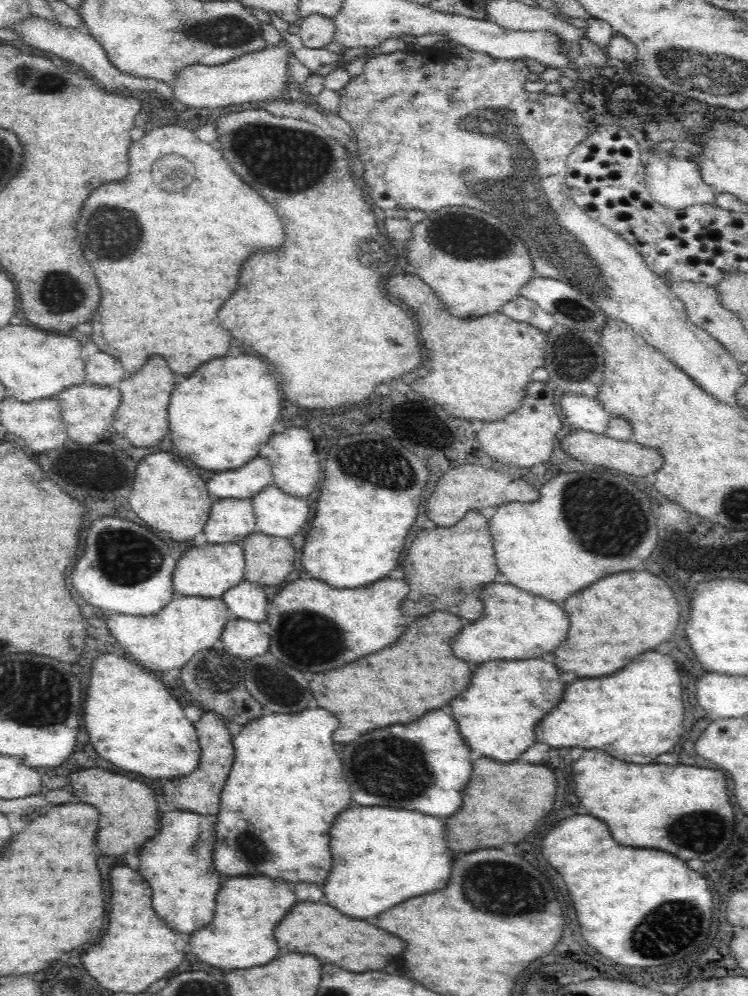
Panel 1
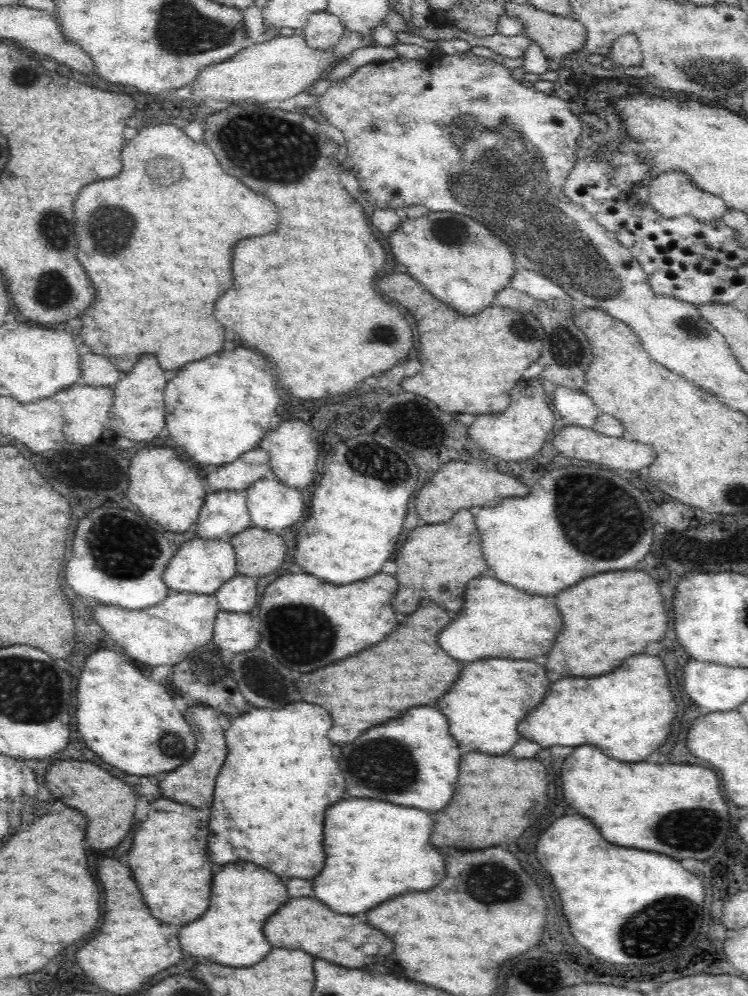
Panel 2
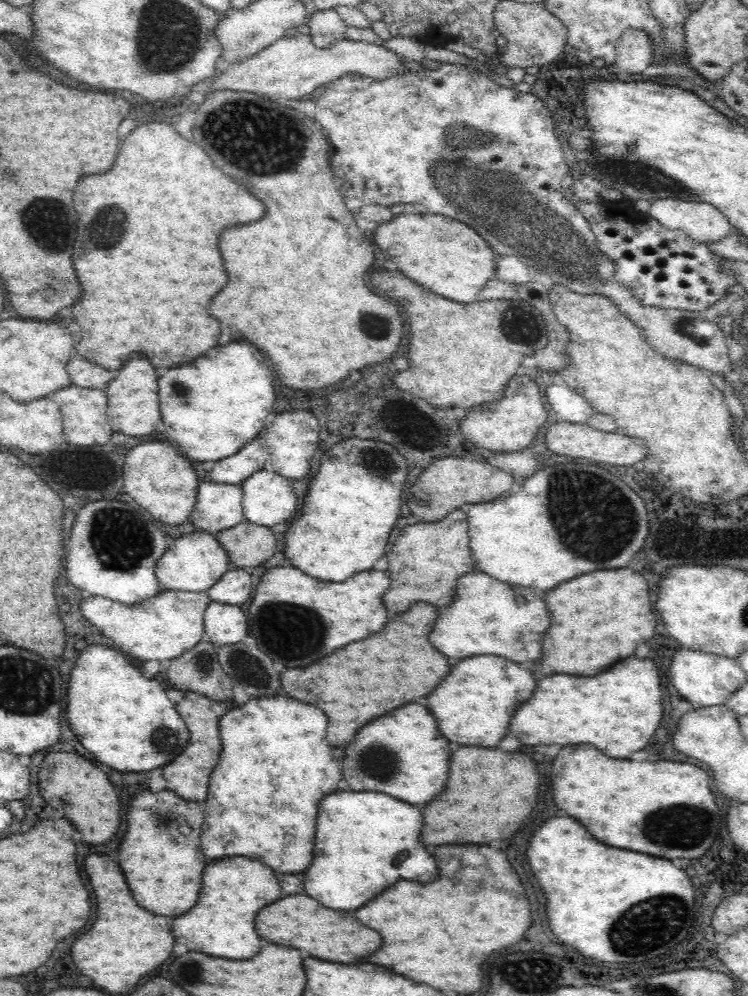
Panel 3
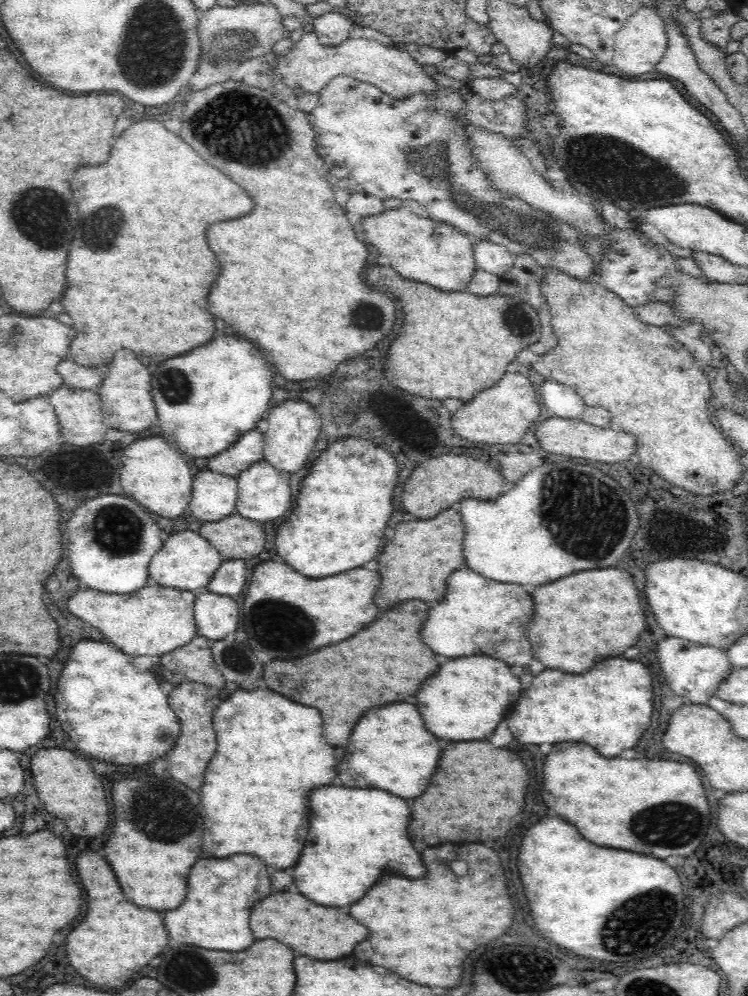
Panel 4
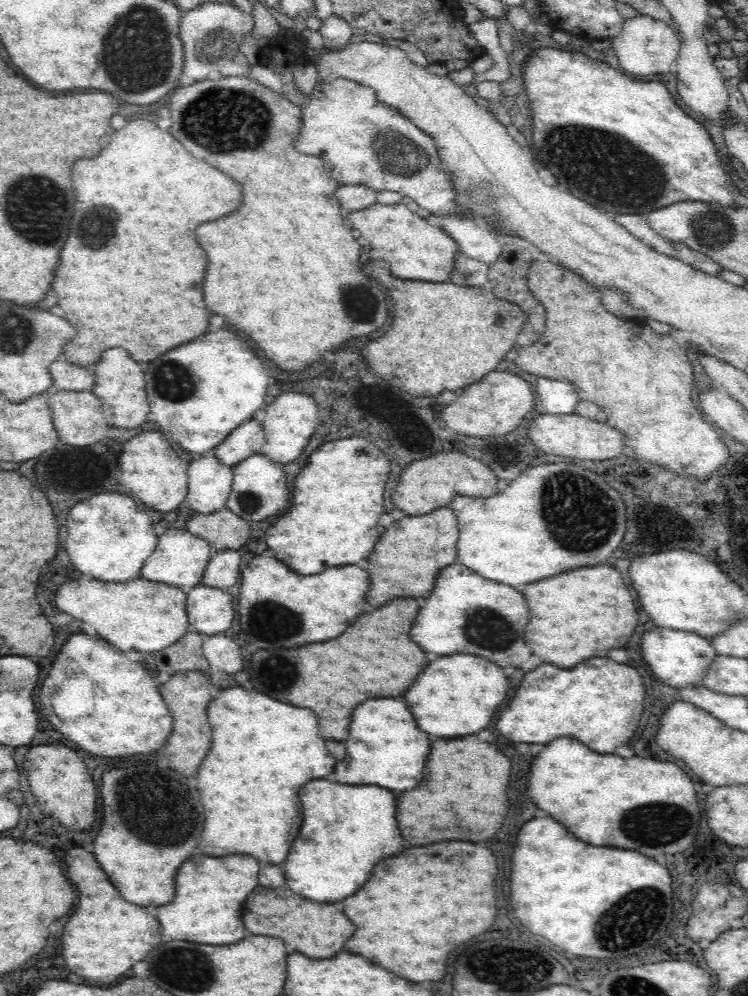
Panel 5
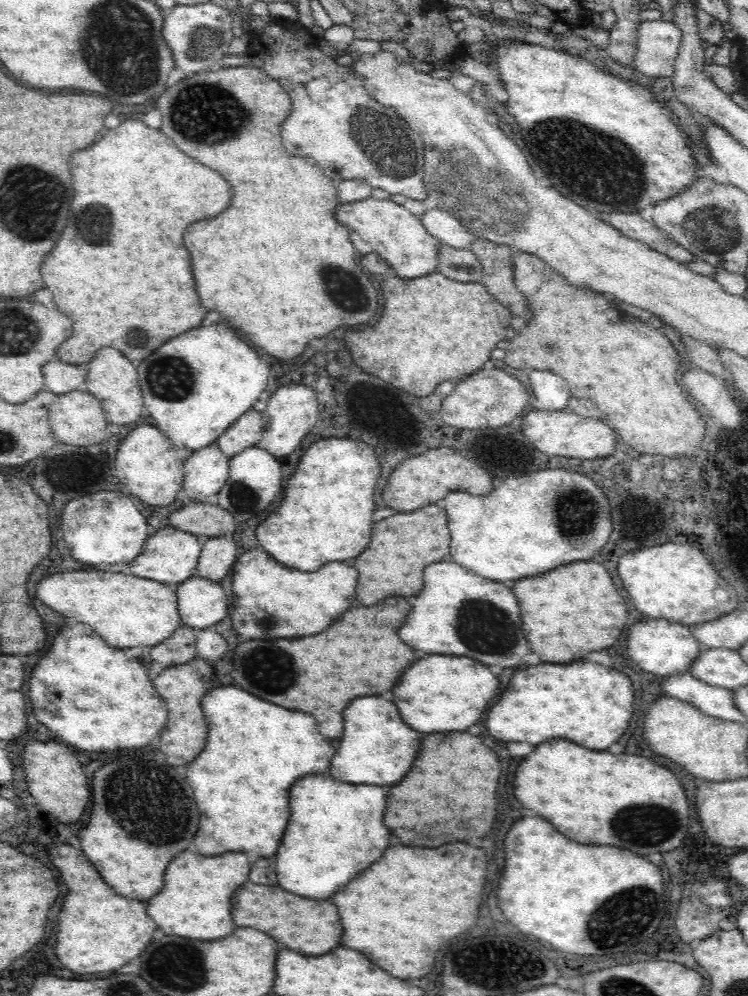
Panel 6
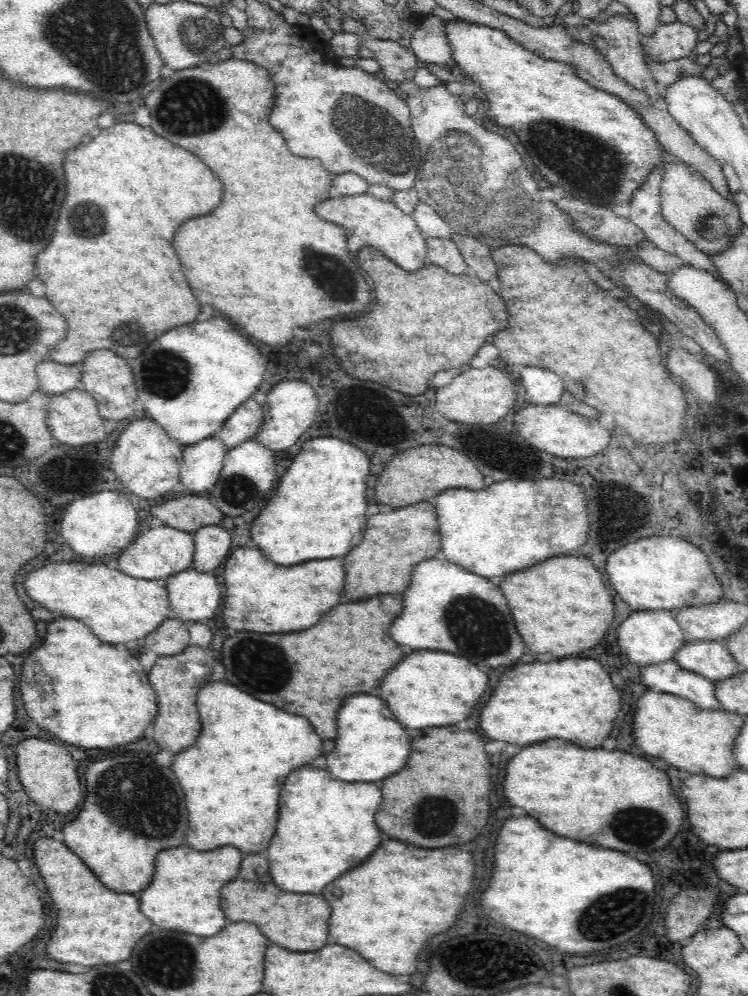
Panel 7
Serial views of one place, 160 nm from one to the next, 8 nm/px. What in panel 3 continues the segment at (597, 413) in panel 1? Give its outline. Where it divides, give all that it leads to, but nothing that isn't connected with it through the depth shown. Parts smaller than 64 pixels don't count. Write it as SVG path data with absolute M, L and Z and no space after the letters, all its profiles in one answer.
M552 384L546 389L547 400L554 409L554 420L572 424L586 423L595 413L590 403L576 391L565 385Z

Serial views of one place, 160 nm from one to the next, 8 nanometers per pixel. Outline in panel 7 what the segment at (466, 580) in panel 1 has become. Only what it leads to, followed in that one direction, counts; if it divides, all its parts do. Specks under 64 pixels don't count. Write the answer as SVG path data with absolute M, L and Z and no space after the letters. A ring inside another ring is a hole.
M433 501L419 502L412 506L398 508L396 516L392 514L390 518L376 516L370 520L370 530L366 534L364 544L346 556L344 568L346 568L348 576L346 576L344 596L352 602L360 602L364 598L382 594L382 588L388 584L392 584L396 588L396 590L394 588L388 590L388 594L404 592L410 584L412 568L416 564L420 564L422 560L434 558L440 551L442 551L440 527ZM394 526L396 526L396 550L392 550L392 546L376 546L376 544L384 544L382 540L386 540L386 536L394 532ZM386 570L394 570L394 572L386 572Z

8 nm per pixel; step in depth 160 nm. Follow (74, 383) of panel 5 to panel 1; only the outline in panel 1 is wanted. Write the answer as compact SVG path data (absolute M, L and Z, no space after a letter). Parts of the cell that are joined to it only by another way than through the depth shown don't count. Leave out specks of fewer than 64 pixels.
M98 352L85 360L86 376L92 378L92 383L98 386L116 387L120 386L124 378L124 366L120 360Z

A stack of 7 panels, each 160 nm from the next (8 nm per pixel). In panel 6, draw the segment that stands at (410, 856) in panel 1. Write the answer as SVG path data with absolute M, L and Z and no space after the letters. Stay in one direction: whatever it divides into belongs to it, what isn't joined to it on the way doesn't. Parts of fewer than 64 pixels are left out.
M306 776L298 780L292 788L292 822L276 856L280 886L302 898L318 900L344 890L388 846L390 830L384 824L384 812L386 790L380 786L340 784L330 776Z

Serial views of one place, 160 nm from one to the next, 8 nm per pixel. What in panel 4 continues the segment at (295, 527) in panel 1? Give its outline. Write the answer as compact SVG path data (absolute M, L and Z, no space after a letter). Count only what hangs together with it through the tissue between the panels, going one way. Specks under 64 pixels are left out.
M263 460L251 464L250 468L240 472L236 479L238 485L236 508L238 514L244 518L254 522L272 522L288 512L290 502L292 502L288 474L276 470L270 463Z

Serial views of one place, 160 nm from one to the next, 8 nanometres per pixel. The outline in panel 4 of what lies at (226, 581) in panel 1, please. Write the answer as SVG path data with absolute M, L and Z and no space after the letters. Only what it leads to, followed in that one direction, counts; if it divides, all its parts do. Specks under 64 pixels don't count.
M184 530L174 536L166 534L162 548L151 558L147 584L152 587L194 592L198 588L207 587L223 561L218 549L214 548L200 533Z

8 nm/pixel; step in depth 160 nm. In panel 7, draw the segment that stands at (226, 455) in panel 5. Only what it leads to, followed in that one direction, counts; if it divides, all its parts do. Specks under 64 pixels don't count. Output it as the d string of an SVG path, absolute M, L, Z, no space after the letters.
M253 398L240 404L228 421L214 435L230 451L258 432L263 422L263 407Z

